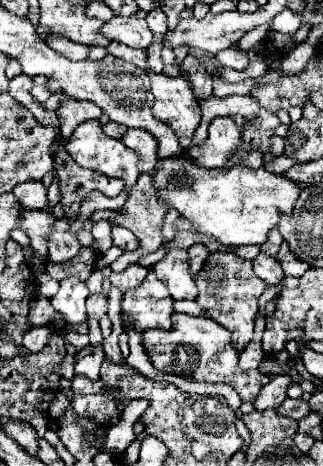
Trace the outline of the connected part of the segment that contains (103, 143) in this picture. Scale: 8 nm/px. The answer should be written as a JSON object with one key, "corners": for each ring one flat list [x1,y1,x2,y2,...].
{"corners":[[86,121,82,125,78,125,70,137,68,143,64,143,64,151,84,169,96,169,108,177,118,177,124,181,124,185,130,189,140,171,138,171,138,157,136,153,132,153,120,139,112,139,108,135,102,133,102,127,100,127,100,121]]}

